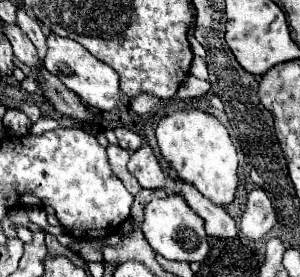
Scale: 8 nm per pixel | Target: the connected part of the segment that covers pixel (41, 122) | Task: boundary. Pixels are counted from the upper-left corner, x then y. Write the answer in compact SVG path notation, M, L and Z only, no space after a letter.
M40 118L35 124L29 129L29 134L34 136L40 136L46 131L60 128L59 123L51 118Z

